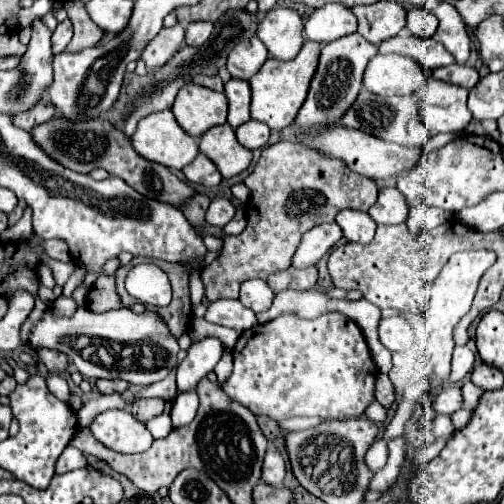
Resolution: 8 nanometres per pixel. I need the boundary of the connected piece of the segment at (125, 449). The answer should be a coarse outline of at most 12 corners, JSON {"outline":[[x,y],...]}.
{"outline":[[107,410],[90,426],[94,438],[120,454],[154,442],[130,412]]}

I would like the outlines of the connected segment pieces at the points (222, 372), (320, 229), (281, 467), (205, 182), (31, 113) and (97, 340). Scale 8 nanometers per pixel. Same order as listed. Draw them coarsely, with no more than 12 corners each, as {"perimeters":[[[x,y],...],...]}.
{"perimeters":[[[224,352],[214,368],[218,384],[224,384],[232,372],[232,356]],[[336,222],[302,236],[292,264],[314,266],[340,238]],[[274,448],[266,452],[260,480],[282,486],[286,462]],[[198,154],[186,166],[186,180],[216,186],[222,180],[210,158]],[[42,98],[38,106],[16,114],[14,124],[30,132],[48,122],[56,112],[54,104]],[[42,300],[20,344],[64,352],[86,378],[140,386],[180,350],[156,314],[60,318]]]}

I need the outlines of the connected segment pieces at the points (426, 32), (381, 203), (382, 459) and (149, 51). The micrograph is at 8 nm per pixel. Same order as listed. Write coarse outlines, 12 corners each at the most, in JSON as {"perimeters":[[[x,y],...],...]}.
{"perimeters":[[[422,6],[408,10],[408,32],[432,38],[438,18]],[[382,188],[368,214],[376,224],[400,224],[408,204],[398,188]],[[386,440],[372,444],[366,464],[372,472],[386,464]],[[182,24],[162,28],[140,58],[148,70],[164,66],[184,42]]]}

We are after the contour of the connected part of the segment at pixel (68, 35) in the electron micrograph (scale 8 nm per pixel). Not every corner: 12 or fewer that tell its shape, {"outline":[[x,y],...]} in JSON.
{"outline":[[70,20],[52,32],[52,52],[64,52],[72,40]]}

